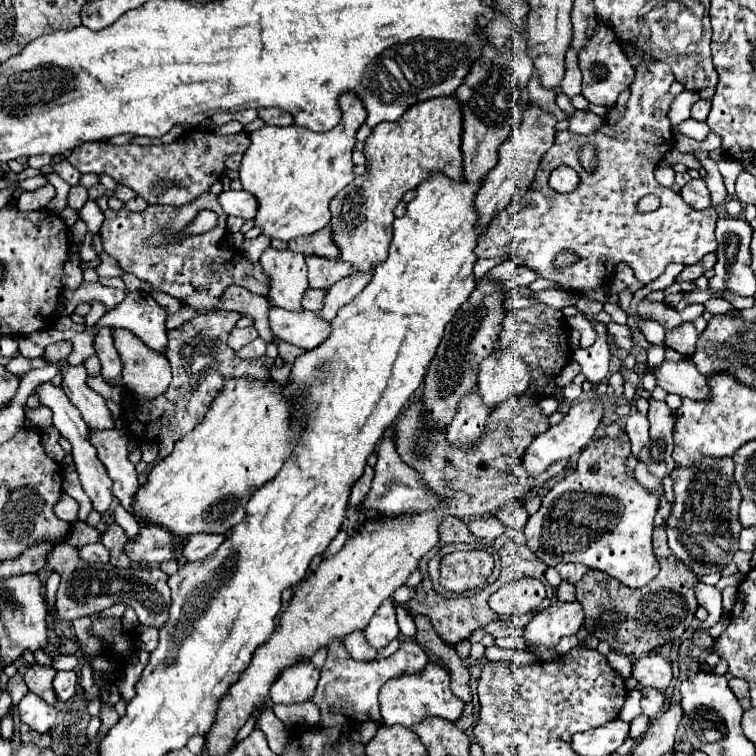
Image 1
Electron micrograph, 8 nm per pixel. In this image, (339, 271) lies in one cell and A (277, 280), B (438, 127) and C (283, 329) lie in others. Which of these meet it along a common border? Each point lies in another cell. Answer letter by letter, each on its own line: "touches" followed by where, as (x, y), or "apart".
A: touches (307, 271)
B: touches (347, 261)
C: apart

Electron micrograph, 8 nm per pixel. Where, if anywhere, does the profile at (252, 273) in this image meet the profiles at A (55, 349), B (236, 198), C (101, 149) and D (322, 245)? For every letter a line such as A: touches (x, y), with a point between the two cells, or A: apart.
A: apart
B: touches (221, 206)
C: touches (177, 205)
D: apart

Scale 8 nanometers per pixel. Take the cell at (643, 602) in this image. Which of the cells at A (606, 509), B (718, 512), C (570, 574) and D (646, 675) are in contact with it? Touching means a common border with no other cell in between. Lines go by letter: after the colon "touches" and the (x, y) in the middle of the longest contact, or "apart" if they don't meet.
A: touches (627, 585)
B: touches (676, 556)
C: touches (581, 577)
D: touches (644, 654)

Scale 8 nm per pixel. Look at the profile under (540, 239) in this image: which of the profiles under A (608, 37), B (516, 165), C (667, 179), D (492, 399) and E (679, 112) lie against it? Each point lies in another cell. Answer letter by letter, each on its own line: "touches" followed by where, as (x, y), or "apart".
A: touches (633, 79)
B: touches (528, 186)
C: touches (658, 181)
D: apart
E: touches (668, 114)

